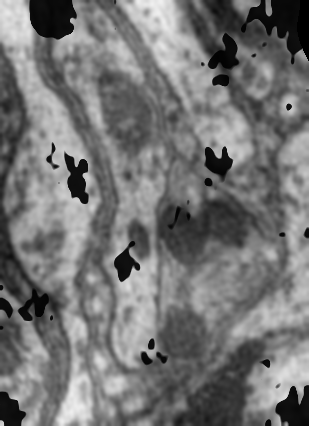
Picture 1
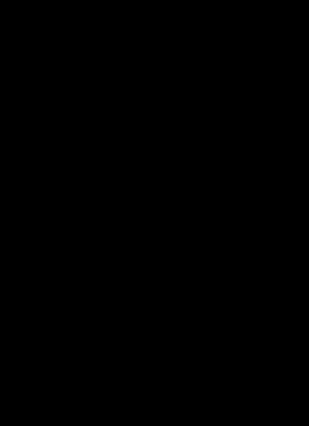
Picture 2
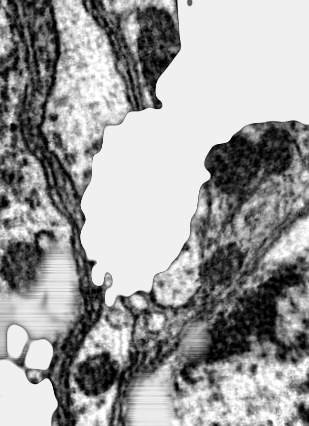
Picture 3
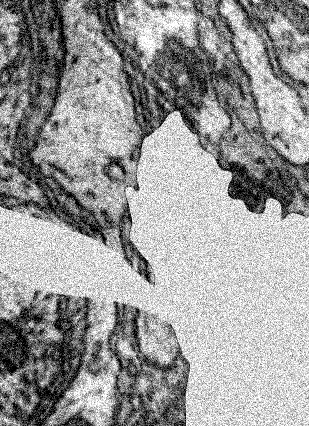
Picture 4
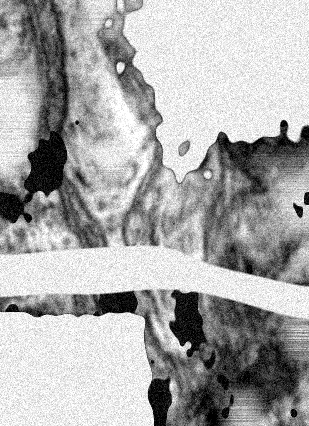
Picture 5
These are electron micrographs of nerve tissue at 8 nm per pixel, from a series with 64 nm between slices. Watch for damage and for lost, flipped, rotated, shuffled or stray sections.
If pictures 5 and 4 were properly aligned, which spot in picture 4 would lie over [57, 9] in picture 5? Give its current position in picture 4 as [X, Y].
[60, 17]

